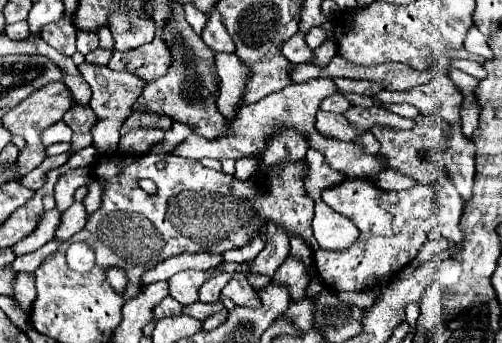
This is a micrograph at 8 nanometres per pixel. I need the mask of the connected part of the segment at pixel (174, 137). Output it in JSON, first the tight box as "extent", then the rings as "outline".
{"extent":[148,122,194,154],"outline":[[[172,122],[170,130],[166,132],[166,140],[160,142],[160,144],[154,144],[148,152],[156,152],[156,154],[162,154],[162,152],[170,152],[174,146],[178,146],[180,142],[184,142],[184,138],[188,138],[194,130],[190,130],[188,126],[182,124],[182,130],[180,130],[180,122]]]}

